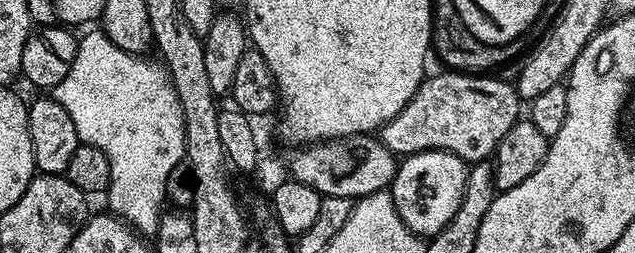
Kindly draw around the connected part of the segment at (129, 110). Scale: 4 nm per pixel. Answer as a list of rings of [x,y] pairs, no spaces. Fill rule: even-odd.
[[[92,30],[96,31],[79,36],[74,65],[70,65],[70,73],[66,73],[62,81],[58,81],[54,88],[54,98],[58,105],[62,105],[62,109],[66,109],[66,113],[70,113],[81,143],[102,149],[102,153],[106,153],[110,161],[107,210],[116,218],[129,223],[141,235],[152,237],[156,234],[158,221],[166,207],[166,181],[170,173],[174,173],[174,169],[181,166],[186,159],[184,114],[167,70],[159,62],[151,63],[144,59],[148,57],[143,54],[131,55],[121,47],[115,47],[103,30]]]

